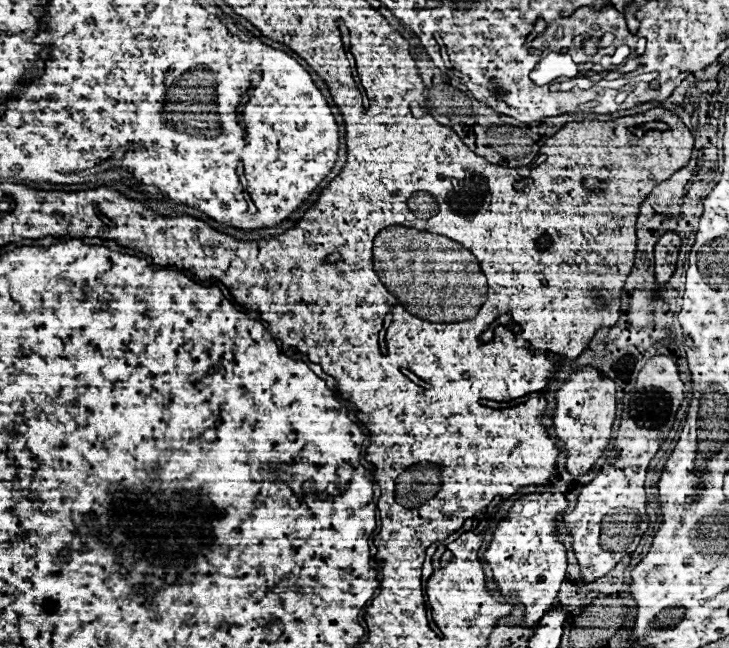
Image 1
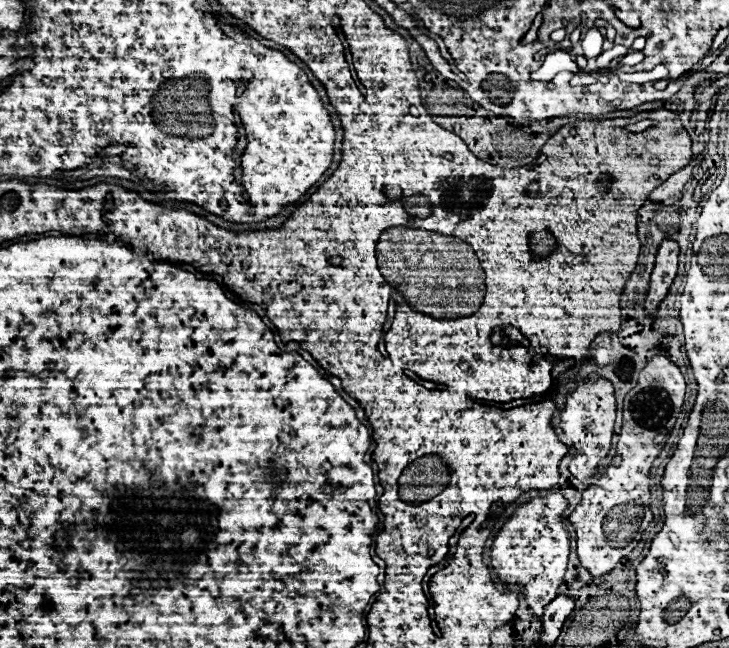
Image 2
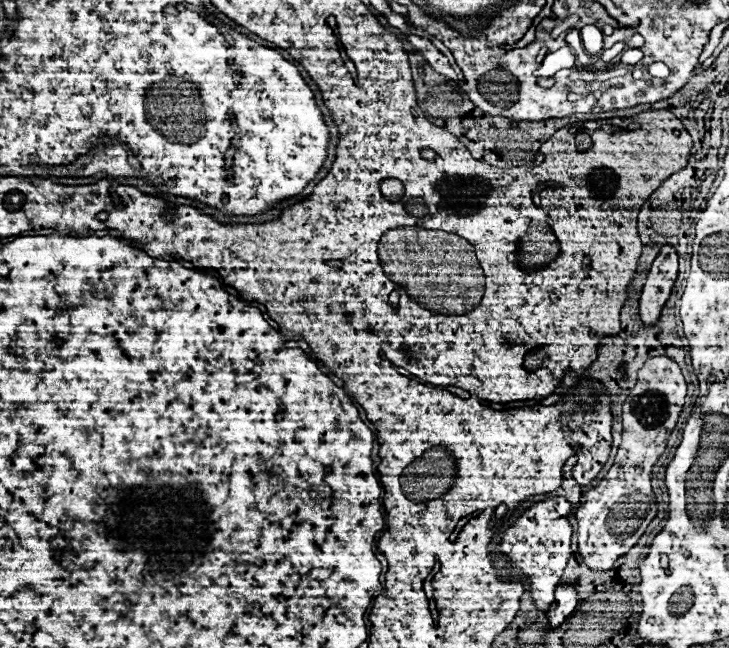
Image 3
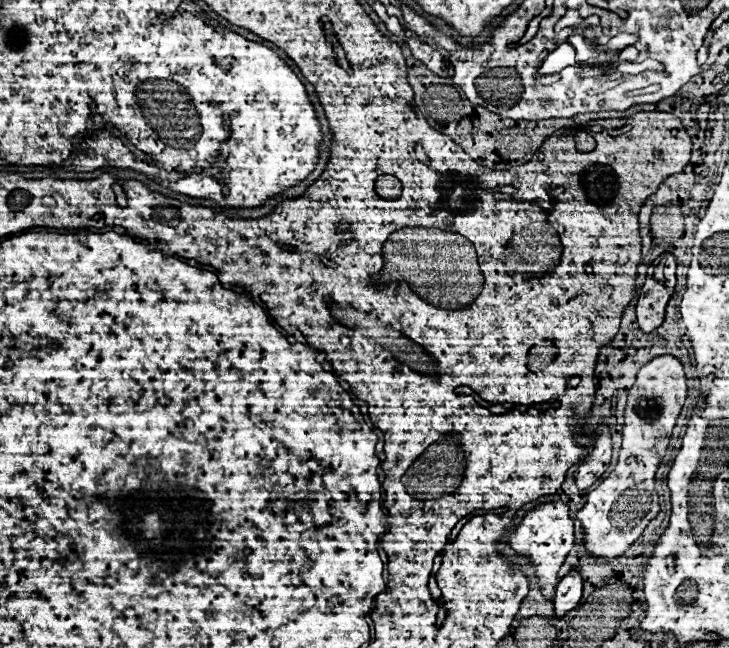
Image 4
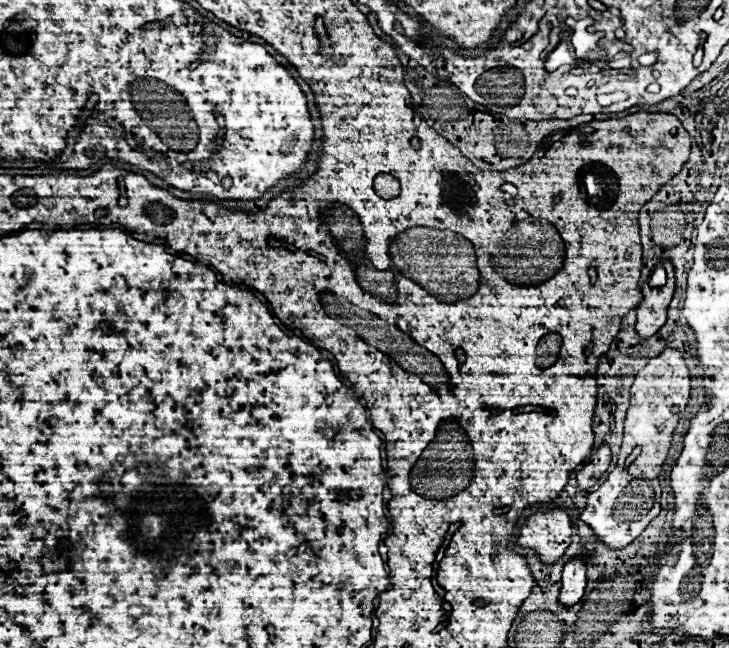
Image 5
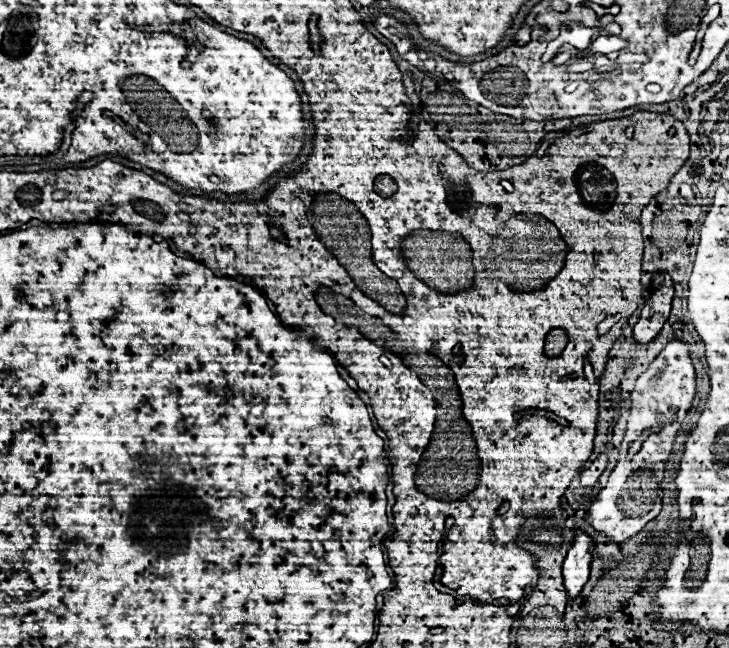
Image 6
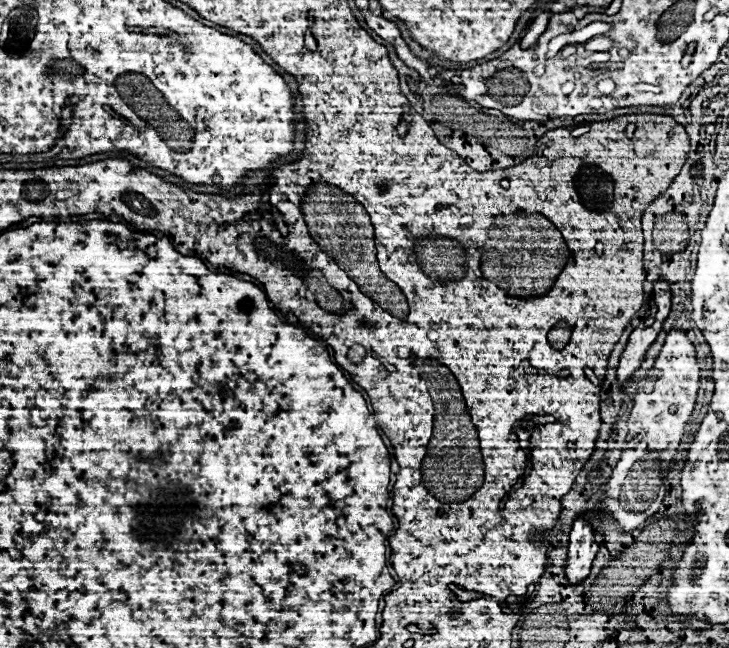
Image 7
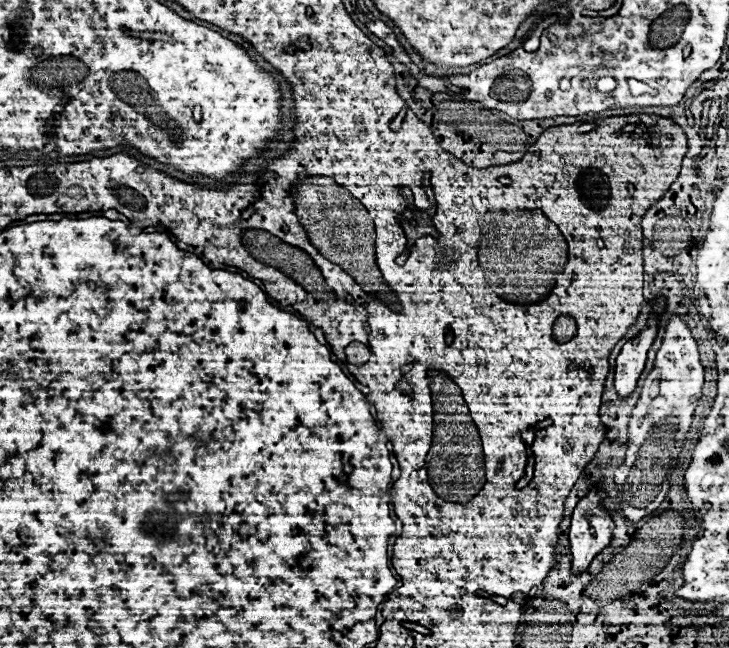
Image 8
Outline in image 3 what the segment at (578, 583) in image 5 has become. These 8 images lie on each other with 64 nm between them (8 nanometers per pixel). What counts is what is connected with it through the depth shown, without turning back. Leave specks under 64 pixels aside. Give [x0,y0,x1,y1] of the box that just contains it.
[548,584,578,628]

